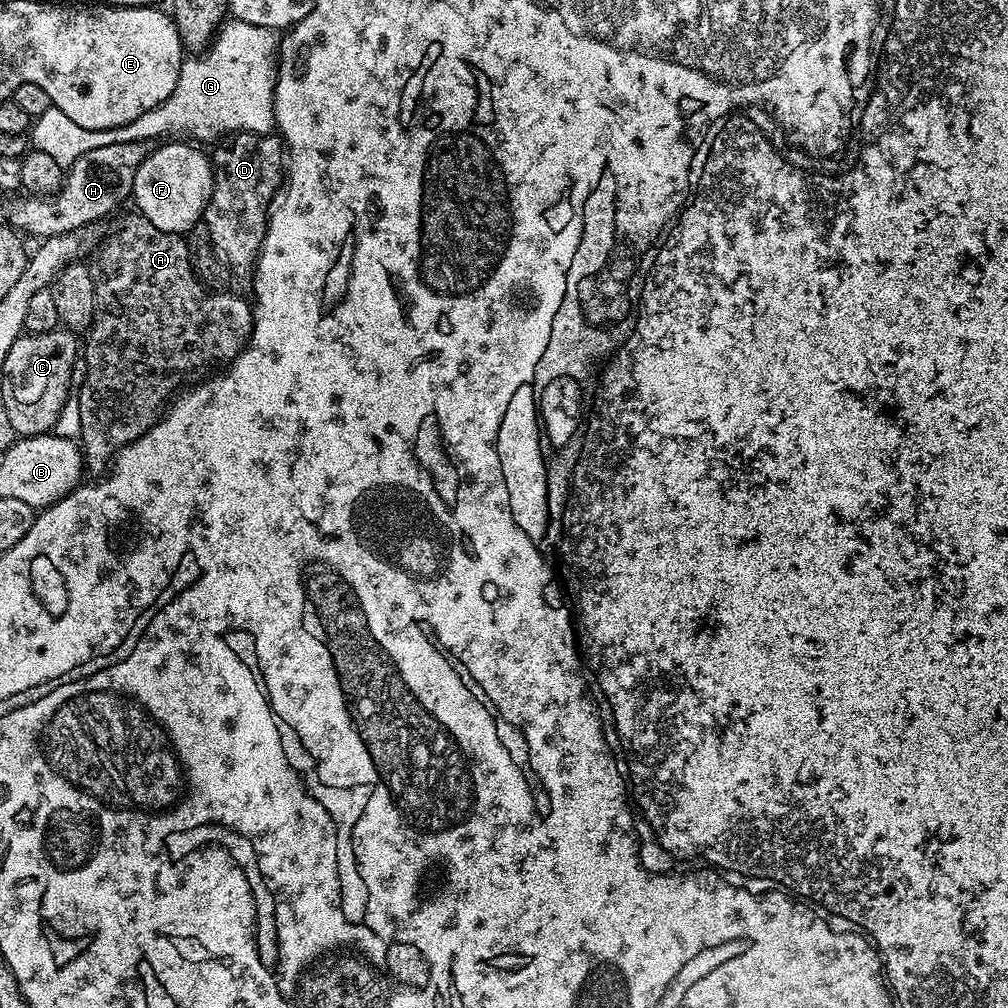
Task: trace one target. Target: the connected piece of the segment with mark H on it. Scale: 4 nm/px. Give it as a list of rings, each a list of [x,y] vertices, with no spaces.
[[[120,138],[111,144],[98,146],[86,154],[82,154],[82,158],[75,160],[67,169],[64,185],[52,196],[25,195],[24,200],[16,200],[20,198],[9,199],[12,201],[4,208],[5,214],[8,215],[6,217],[7,223],[17,233],[25,234],[24,232],[29,232],[32,236],[38,236],[37,238],[64,235],[67,232],[79,232],[86,229],[87,224],[92,224],[95,220],[114,211],[119,206],[120,200],[127,201],[129,199],[129,185],[132,183],[132,175],[138,170],[138,166],[142,164],[144,159],[152,153],[152,149],[153,145],[147,140],[125,140]]]

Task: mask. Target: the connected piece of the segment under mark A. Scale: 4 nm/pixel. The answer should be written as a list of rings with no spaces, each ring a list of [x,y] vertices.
[[[132,214],[120,232],[105,242],[104,249],[90,260],[90,267],[96,287],[96,313],[82,340],[84,381],[74,407],[80,420],[78,440],[84,446],[113,444],[113,449],[119,450],[155,426],[166,402],[173,399],[187,376],[219,360],[231,362],[244,349],[252,336],[252,304],[229,290],[205,288],[190,266],[187,239],[175,232],[158,230],[139,214]]]

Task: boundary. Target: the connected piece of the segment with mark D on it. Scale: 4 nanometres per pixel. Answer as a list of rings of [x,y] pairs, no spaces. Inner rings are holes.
[[[233,132],[213,148],[216,149],[210,152],[214,169],[212,196],[204,207],[202,222],[208,227],[208,237],[214,250],[229,269],[251,269],[264,241],[268,206],[282,187],[286,149],[279,135],[259,136],[253,132]]]

